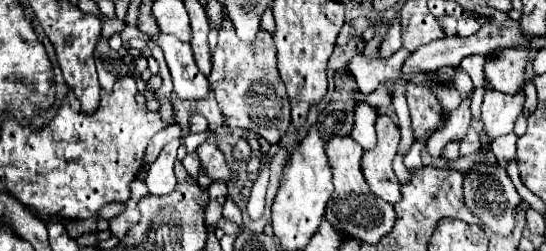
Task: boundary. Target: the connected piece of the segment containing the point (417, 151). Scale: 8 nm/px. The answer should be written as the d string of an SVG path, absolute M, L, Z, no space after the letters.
M429 137L417 139L412 144L410 151L404 158L404 165L409 171L420 169L422 167L421 151L426 147Z

